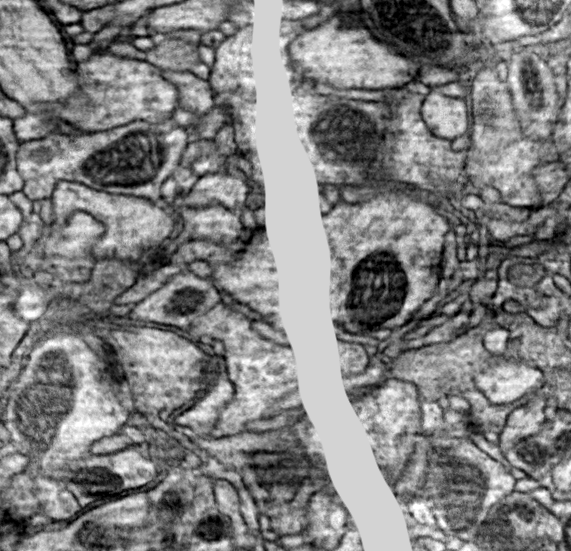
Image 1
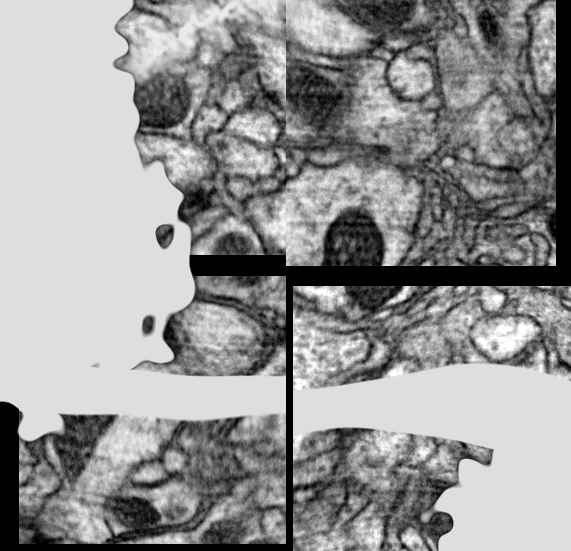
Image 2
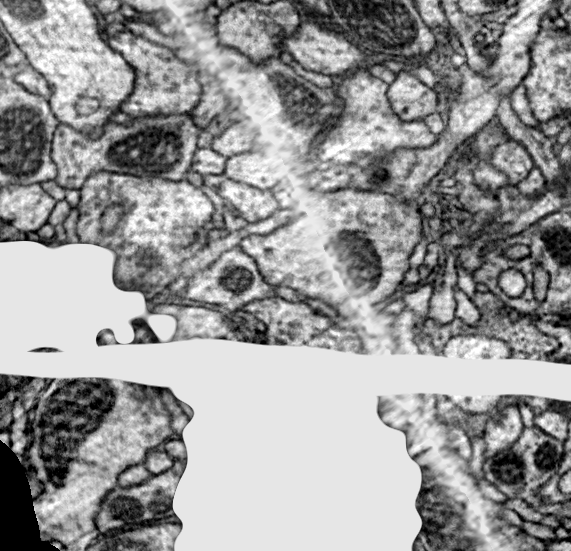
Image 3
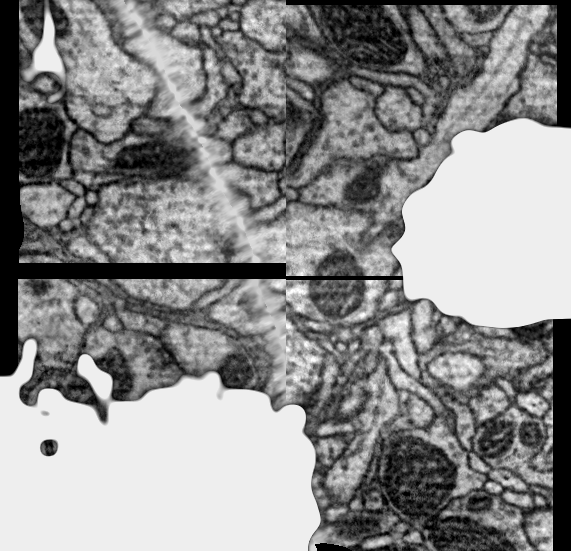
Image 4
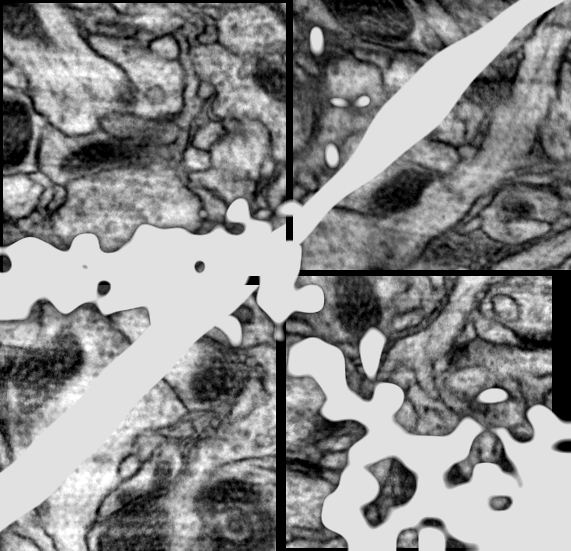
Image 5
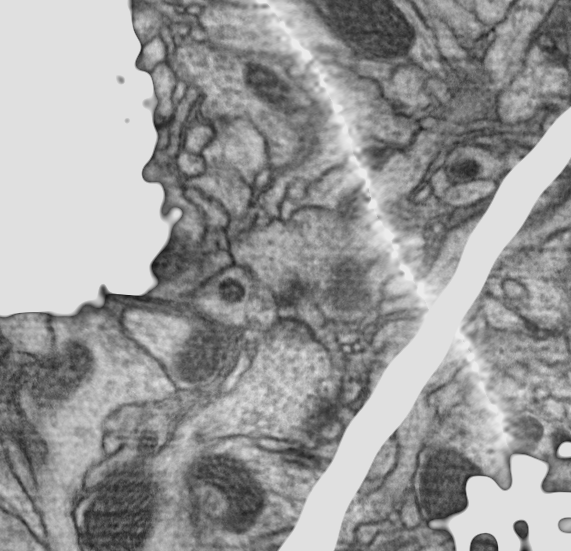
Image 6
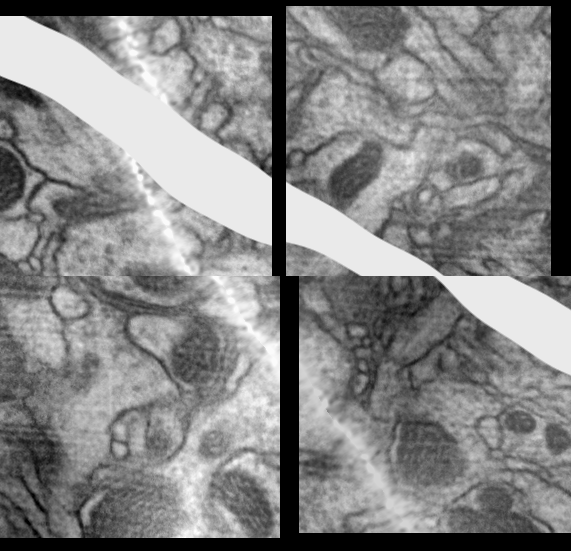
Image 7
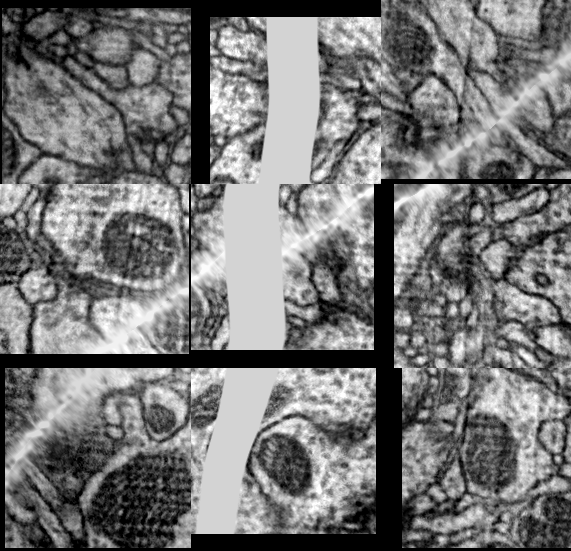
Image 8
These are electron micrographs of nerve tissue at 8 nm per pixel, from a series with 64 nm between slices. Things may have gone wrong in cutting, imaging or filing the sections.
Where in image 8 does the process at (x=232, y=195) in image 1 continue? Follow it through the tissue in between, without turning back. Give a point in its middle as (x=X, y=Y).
(x=241, y=159)

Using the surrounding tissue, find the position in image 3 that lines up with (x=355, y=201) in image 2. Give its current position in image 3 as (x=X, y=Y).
(x=354, y=224)

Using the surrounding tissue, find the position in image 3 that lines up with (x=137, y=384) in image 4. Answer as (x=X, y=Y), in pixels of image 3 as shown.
(x=121, y=400)

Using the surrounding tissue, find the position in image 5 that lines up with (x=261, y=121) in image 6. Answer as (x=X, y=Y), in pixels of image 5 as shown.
(x=265, y=113)

